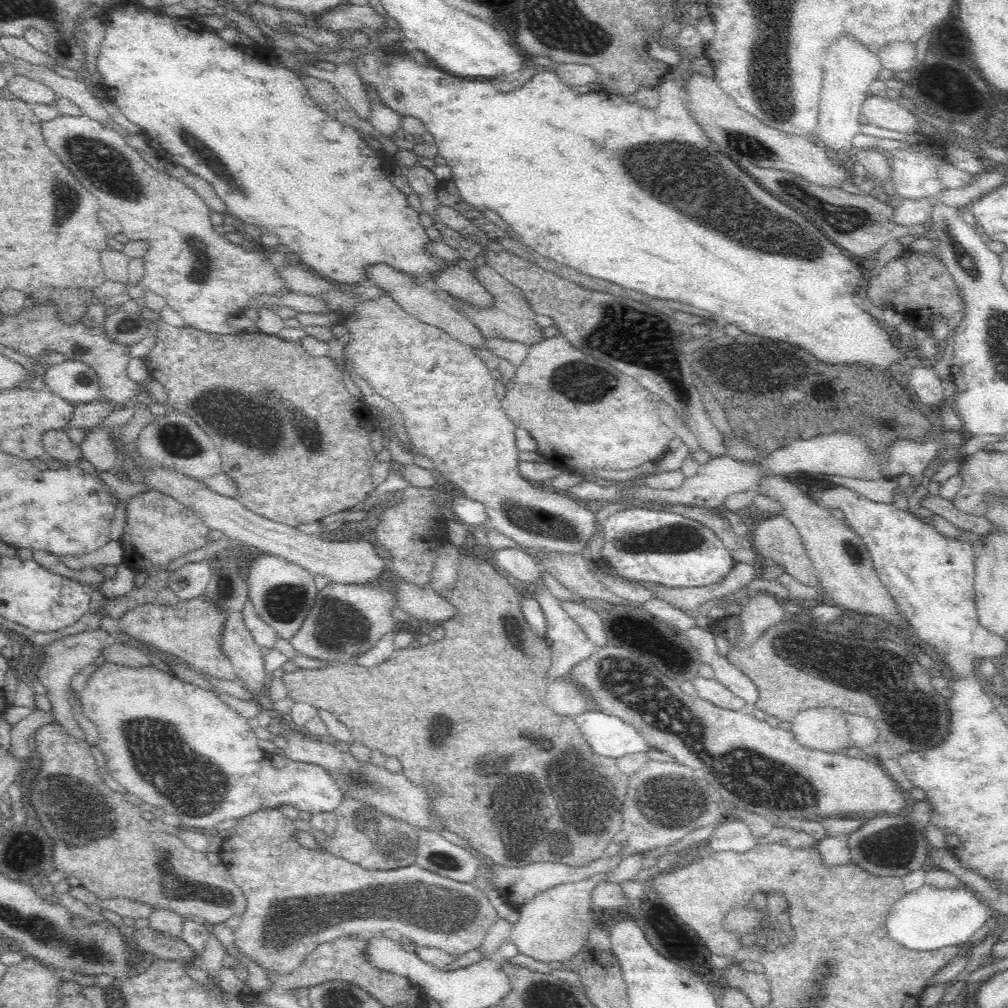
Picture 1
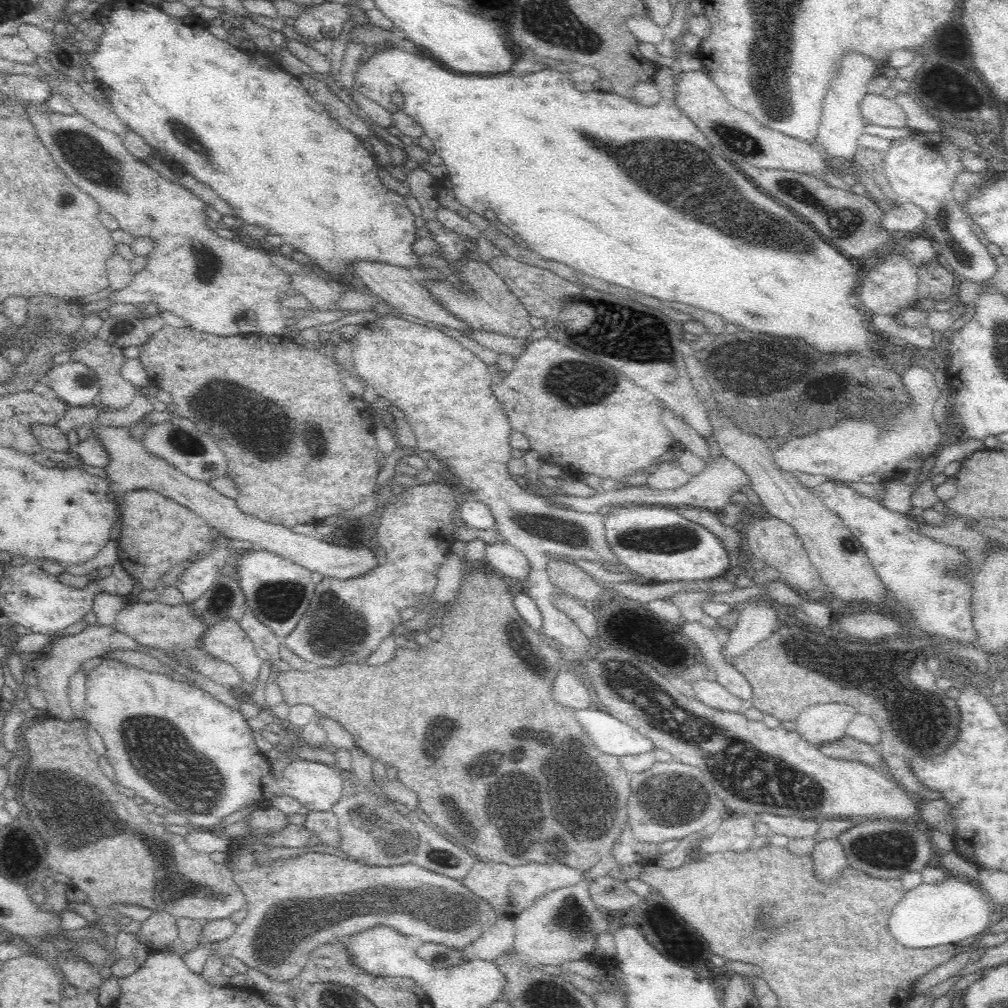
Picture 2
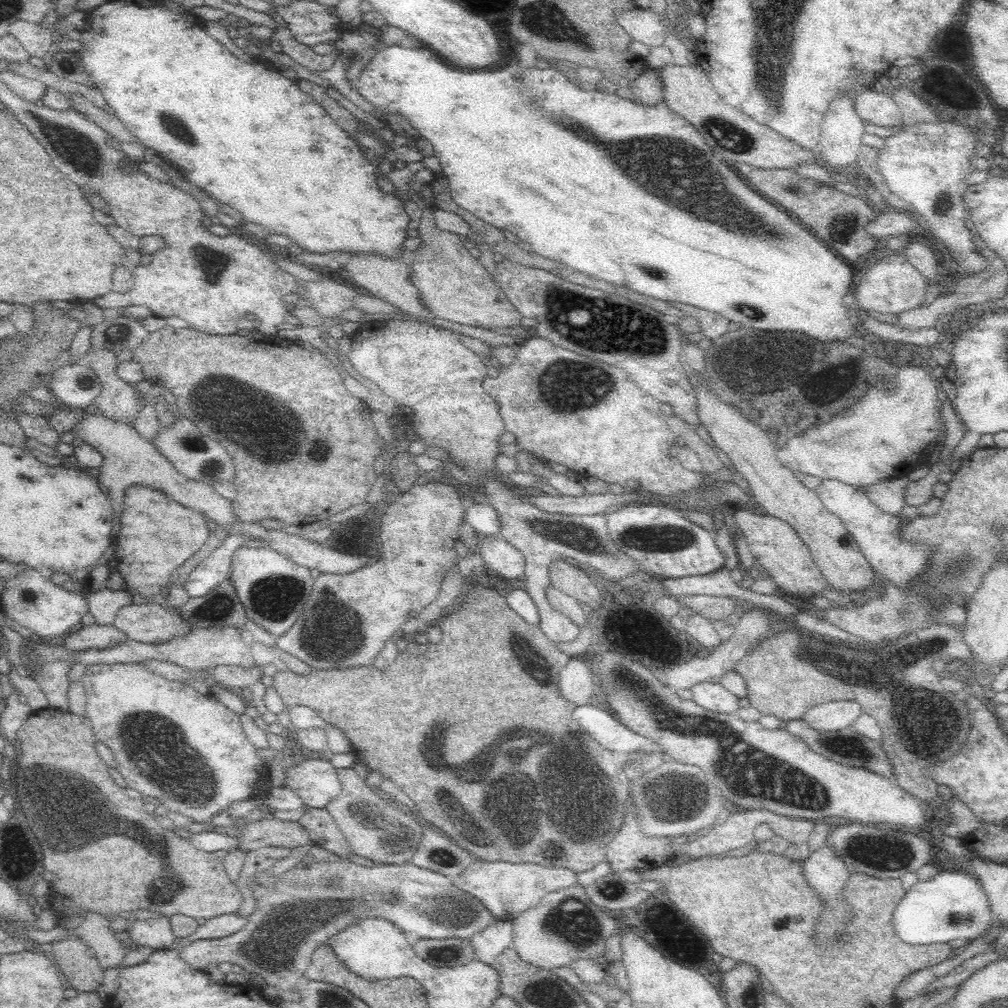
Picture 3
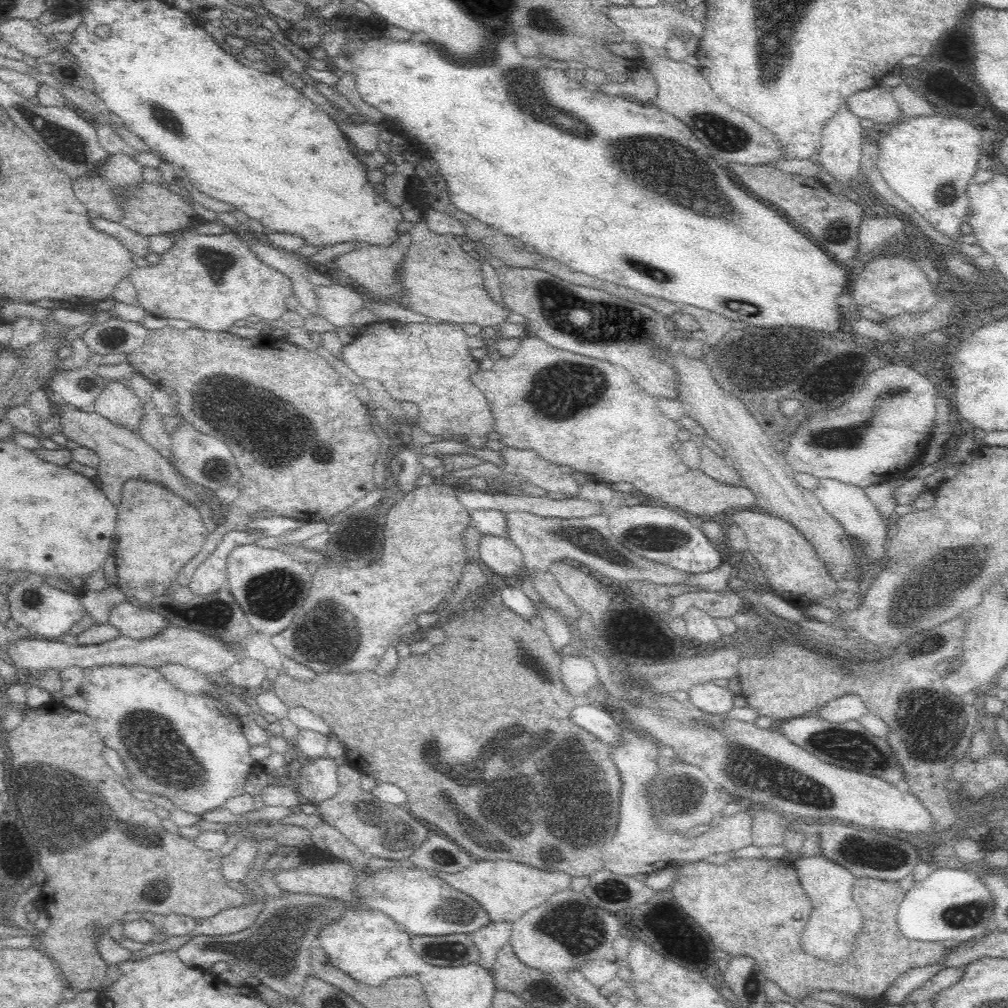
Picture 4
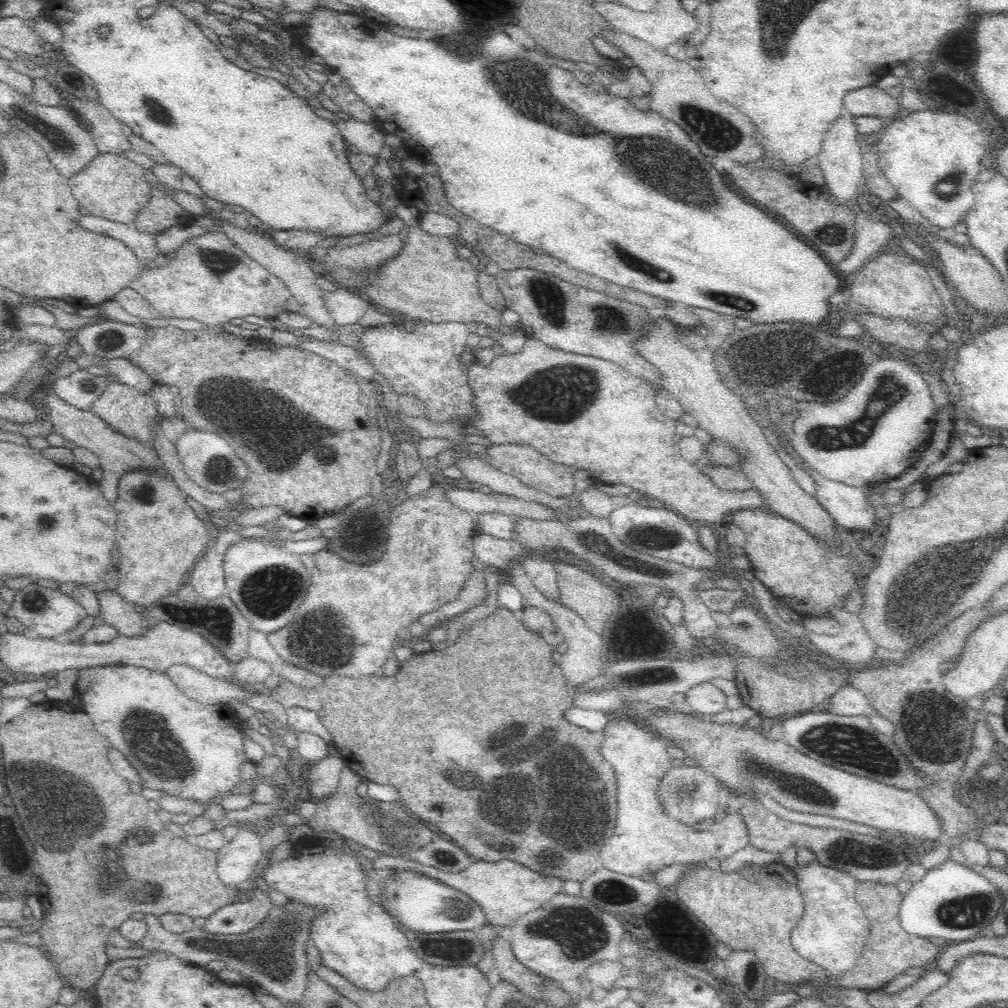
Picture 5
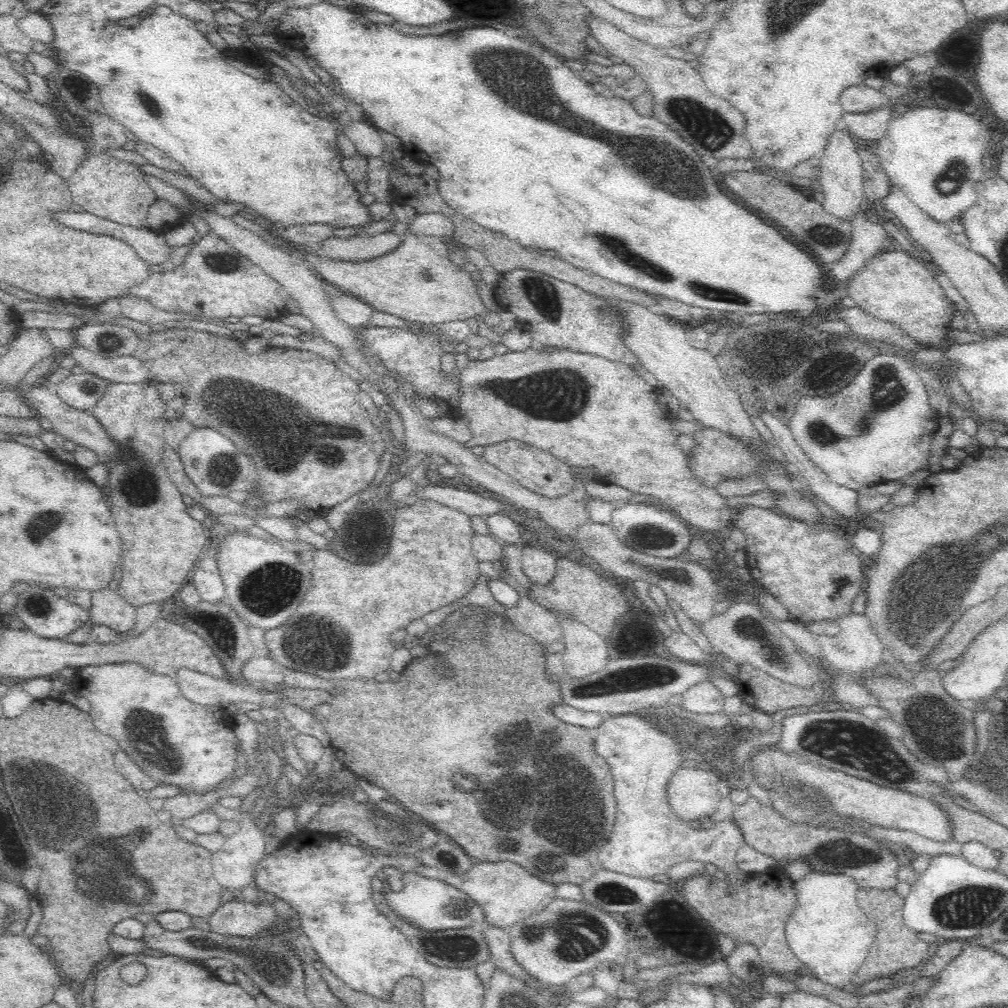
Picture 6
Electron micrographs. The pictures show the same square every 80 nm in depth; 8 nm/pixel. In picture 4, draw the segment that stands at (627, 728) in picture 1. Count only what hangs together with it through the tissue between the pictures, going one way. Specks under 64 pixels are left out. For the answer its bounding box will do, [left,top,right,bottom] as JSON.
[570,702,622,746]

